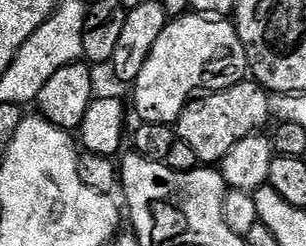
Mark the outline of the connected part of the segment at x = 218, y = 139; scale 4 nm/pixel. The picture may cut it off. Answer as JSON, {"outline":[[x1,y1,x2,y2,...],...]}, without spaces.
{"outline":[[246,78,230,88,201,94,190,100,179,114,175,131,178,140,187,142,187,146,195,150,202,165,213,166,225,157,235,142,258,135,268,120,271,120,270,93,260,84]]}

